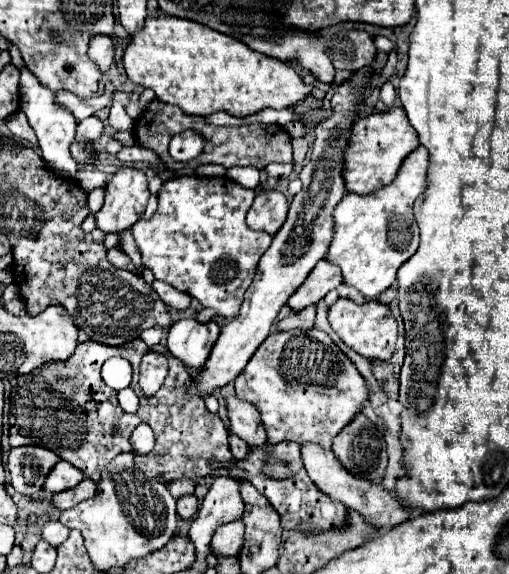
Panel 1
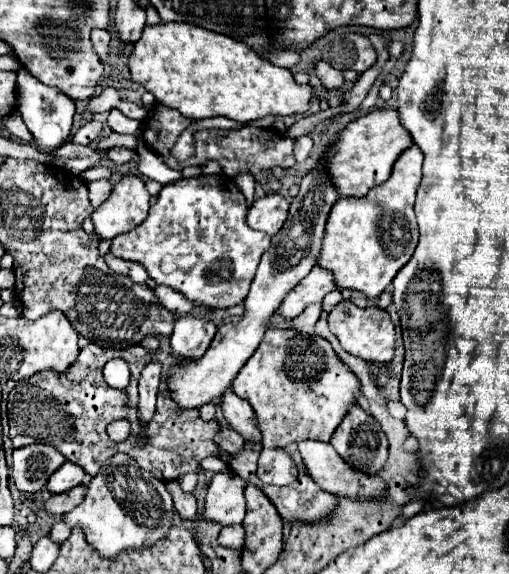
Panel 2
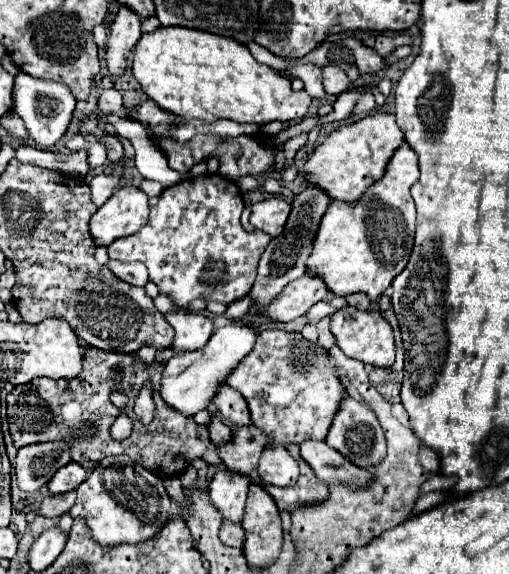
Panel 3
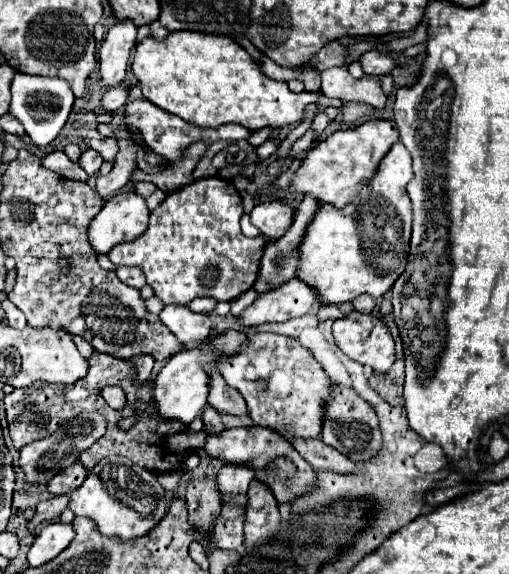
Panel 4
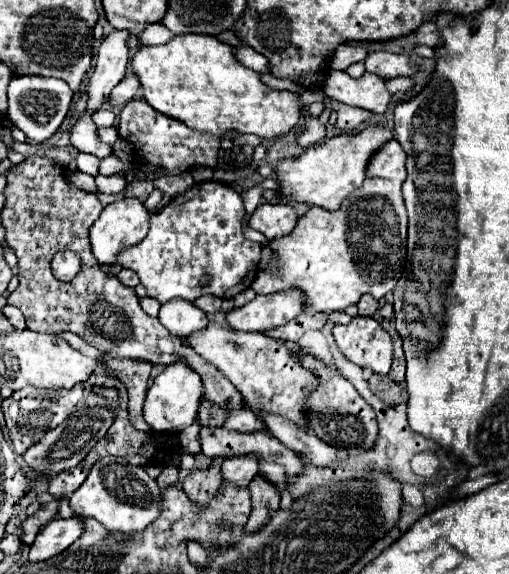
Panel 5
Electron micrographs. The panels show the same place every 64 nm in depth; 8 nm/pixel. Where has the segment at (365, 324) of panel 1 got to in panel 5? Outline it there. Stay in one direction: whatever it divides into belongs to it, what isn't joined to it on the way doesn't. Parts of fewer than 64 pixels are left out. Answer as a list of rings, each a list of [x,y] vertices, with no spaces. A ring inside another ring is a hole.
[[[354,316],[348,326],[336,324],[334,326],[334,338],[340,348],[340,352],[360,368],[372,368],[372,372],[386,376],[390,366],[392,366],[392,340],[388,332],[374,320],[374,318],[364,318],[364,316]]]

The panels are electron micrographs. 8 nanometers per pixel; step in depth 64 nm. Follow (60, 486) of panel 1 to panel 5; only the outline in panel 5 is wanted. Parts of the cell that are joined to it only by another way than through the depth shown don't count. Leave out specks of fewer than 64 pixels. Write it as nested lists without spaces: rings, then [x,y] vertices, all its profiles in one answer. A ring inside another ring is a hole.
[[[76,466],[76,468],[64,470],[64,472],[60,472],[58,476],[54,476],[54,478],[50,480],[48,492],[50,492],[54,498],[72,496],[72,492],[76,492],[76,490],[82,486],[84,480],[86,480],[86,468]]]

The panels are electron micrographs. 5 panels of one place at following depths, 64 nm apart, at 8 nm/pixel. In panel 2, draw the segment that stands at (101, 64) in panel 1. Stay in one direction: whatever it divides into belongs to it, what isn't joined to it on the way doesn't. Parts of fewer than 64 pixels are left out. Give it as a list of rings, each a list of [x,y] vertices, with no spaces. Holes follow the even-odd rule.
[[[92,30],[92,44],[96,48],[96,54],[106,60],[110,56],[110,34],[108,30]]]

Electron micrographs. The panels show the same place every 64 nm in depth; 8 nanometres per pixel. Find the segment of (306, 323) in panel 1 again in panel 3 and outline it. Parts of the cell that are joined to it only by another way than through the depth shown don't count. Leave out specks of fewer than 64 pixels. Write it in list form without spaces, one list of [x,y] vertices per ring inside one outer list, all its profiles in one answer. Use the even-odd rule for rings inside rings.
[[[318,302],[318,304],[314,304],[314,308],[306,314],[306,318],[310,320],[310,324],[316,324],[316,322],[320,322],[322,318],[332,316],[334,312],[336,312],[336,308],[332,308],[328,302]]]

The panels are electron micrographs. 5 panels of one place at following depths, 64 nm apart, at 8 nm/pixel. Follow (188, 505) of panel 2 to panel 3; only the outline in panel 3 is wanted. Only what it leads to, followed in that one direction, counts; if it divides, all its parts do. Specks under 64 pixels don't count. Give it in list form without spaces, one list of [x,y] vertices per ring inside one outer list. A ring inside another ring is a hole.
[[[172,476],[172,478],[166,478],[164,480],[164,488],[166,492],[176,500],[176,502],[182,502],[182,484],[180,484],[180,478],[178,476]]]

